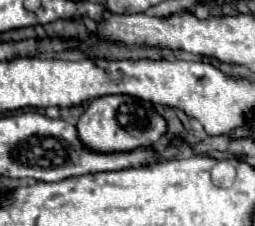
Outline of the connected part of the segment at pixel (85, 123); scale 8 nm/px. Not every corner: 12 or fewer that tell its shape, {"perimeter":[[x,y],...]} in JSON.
{"perimeter":[[131,95],[89,103],[77,123],[95,151],[149,147],[165,135],[153,103]]}

